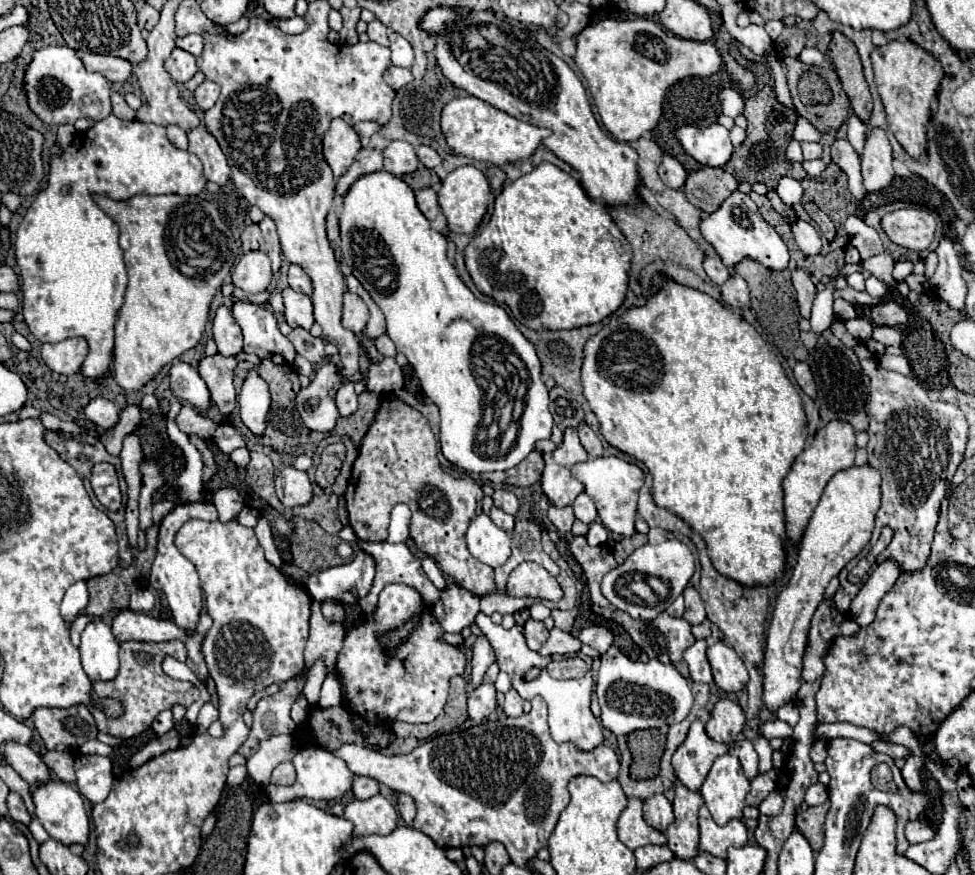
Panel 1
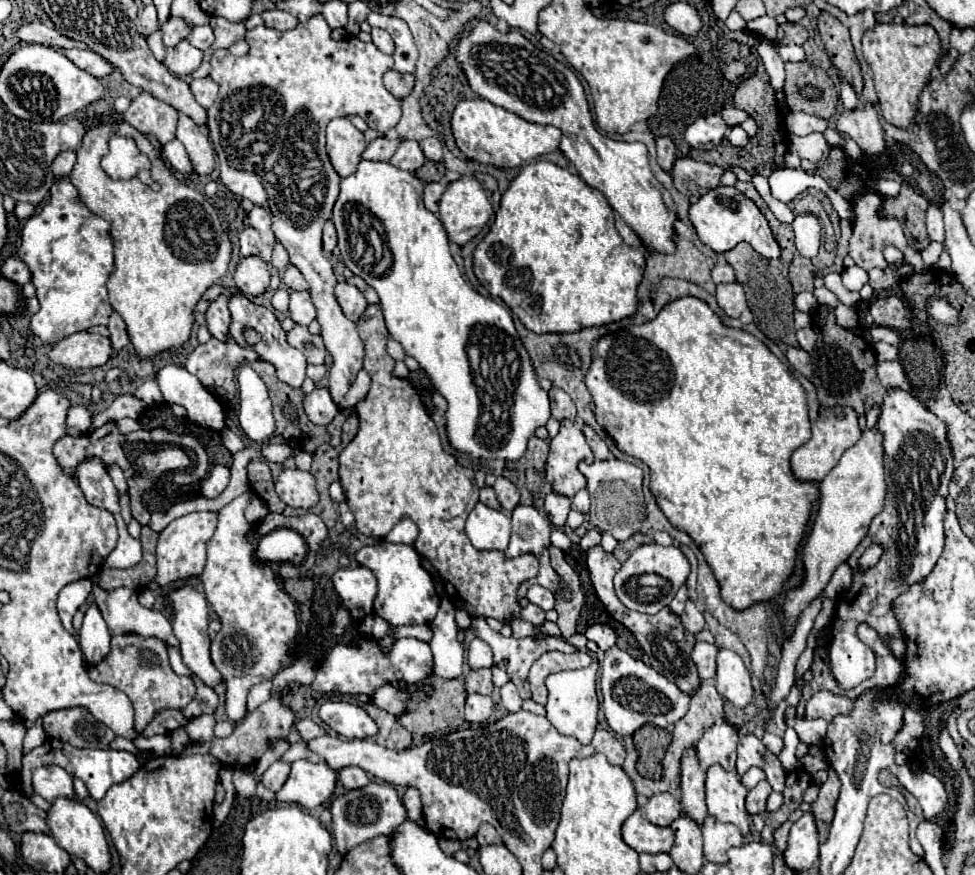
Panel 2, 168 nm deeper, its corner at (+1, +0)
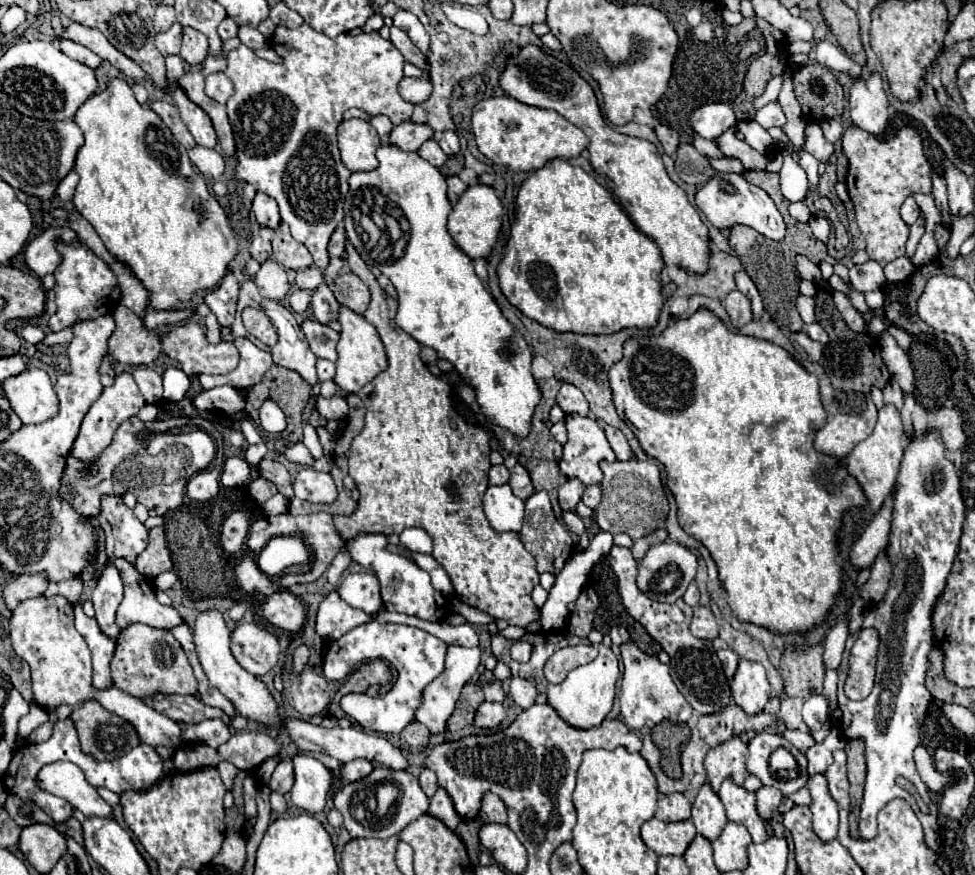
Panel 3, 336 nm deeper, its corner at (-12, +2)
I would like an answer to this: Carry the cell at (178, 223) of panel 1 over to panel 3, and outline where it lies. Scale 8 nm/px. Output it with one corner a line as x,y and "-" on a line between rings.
113,79
105,91
95,93
79,107
75,123
85,135
85,145
75,159
75,171
81,179
73,205
95,227
107,251
141,281
149,293
149,305
155,311
177,309
181,303
191,301
197,291
217,287
237,255
237,239
223,207
209,193
203,175
193,169
187,149
163,121
137,103
123,79

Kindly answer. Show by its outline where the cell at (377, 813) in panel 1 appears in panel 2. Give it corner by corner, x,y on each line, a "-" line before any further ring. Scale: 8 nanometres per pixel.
370,781
362,789
352,789
352,791
346,791
344,795
336,797
330,805
330,813
332,813
332,835
334,835
336,847
342,855
358,843
364,843
378,835
394,833
398,829
398,825
402,825
408,819
406,807
404,807
396,787
390,783
376,783
376,781

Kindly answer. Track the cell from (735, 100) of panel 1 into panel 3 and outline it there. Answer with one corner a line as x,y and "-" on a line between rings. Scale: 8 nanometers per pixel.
769,103
769,105
765,105
763,109
759,109
755,113
755,121
761,127
765,127
765,129
769,129
769,127
783,127
785,115
783,115
783,111
781,111
781,107
777,103

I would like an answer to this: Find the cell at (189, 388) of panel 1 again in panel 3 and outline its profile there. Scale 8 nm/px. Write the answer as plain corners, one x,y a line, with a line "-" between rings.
169,367
163,373
163,389
165,389
165,399
169,401
181,401
191,387
189,377
179,369
179,367

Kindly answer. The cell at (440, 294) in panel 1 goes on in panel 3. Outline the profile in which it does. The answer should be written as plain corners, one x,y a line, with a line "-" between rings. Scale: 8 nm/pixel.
381,145
377,149
377,159
379,159
377,169
352,173
349,177
351,189
345,199
345,229
347,229
349,241
353,243
353,247
357,249
359,255
363,255
363,257
367,255
365,245
361,243
361,239
355,231
353,217
351,217
353,201
365,187
378,189
385,195
385,199
393,201
403,211
411,225
409,243
405,247
405,253
401,259
397,259
389,265
379,265
379,271
385,277
389,277
397,289
397,303
399,303
397,325
405,333
409,333
417,343
435,349
439,359
445,359
455,367
455,371
463,377
463,381
475,391
479,409
487,417
487,421
491,421
493,425
497,425
501,429
511,431
519,439
527,439
527,435
531,433
531,427
533,427
531,419
533,419
535,407
541,401
539,385
531,373
531,357
533,357
531,347
527,345
523,333
515,327
515,323
511,323
503,315
503,311
499,309
499,305
495,303
491,293
485,289
481,279
475,275
471,259
457,247
455,239
449,235
447,215
451,213
451,205
447,201
445,177
431,163
421,159
417,153
407,153
393,145

